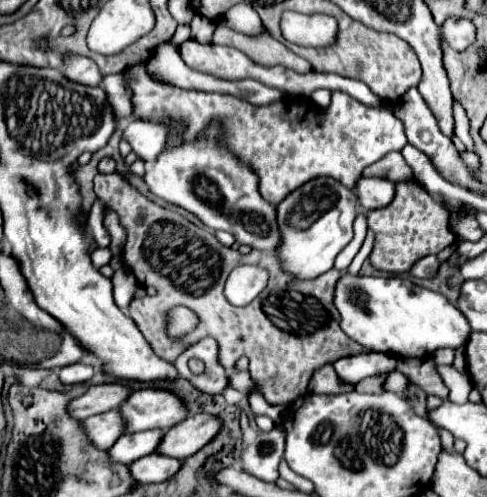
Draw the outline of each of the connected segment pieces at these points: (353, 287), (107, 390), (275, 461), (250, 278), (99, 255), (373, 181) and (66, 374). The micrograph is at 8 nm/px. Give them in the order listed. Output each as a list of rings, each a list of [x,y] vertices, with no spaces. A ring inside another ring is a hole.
[[[343,273],[335,287],[335,307],[341,315],[339,327],[367,351],[387,353],[401,359],[425,359],[441,347],[467,343],[471,327],[465,315],[441,293],[415,285],[411,279],[361,277]]]
[[[103,383],[103,385],[89,387],[89,391],[85,395],[81,395],[69,403],[71,415],[75,415],[75,419],[83,421],[91,415],[117,409],[131,393],[133,393],[133,389],[127,385],[121,385],[121,383]]]
[[[273,427],[267,433],[259,433],[259,437],[245,447],[241,461],[243,469],[263,481],[275,481],[279,477],[279,463],[283,459],[285,435],[283,427]]]
[[[261,267],[235,268],[227,278],[224,295],[231,305],[249,305],[263,289],[269,279],[267,270]]]
[[[97,247],[97,249],[91,253],[91,259],[93,259],[93,265],[99,269],[101,265],[107,265],[107,263],[113,259],[113,253],[111,253],[109,249]]]
[[[361,177],[357,183],[357,199],[363,209],[381,209],[387,207],[395,197],[395,183],[379,177]]]
[[[75,363],[75,365],[67,365],[59,371],[59,379],[65,385],[75,385],[75,383],[85,383],[93,377],[93,367],[85,365],[85,363]]]

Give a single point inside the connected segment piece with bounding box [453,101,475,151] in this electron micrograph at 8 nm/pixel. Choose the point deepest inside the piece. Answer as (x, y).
(461, 122)

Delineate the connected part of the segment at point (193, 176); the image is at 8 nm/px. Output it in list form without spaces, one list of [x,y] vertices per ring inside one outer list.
[[[211,121],[191,143],[165,149],[155,167],[145,173],[145,183],[157,197],[197,215],[207,227],[229,231],[239,245],[271,253],[279,249],[281,231],[275,205],[259,195],[259,177],[253,167],[239,161],[223,143],[223,125],[219,121]]]

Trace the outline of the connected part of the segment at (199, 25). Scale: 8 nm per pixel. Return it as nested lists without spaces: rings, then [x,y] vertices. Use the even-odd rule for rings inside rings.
[[[196,13],[190,23],[191,37],[199,43],[211,43],[216,25],[216,22],[208,20],[206,17]]]

